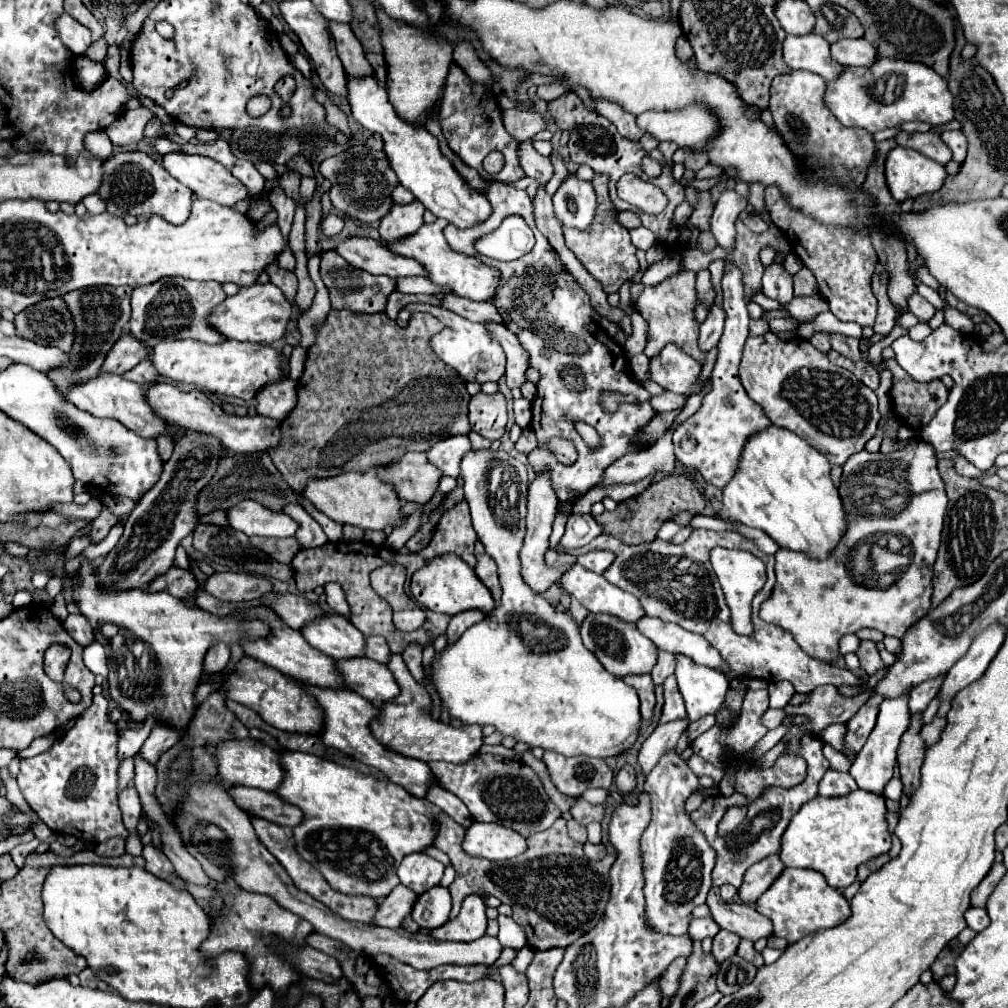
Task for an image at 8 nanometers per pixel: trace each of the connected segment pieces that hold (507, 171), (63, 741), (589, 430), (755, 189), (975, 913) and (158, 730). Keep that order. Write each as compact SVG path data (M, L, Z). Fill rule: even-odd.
M453 63L449 69L449 77L447 77L447 87L445 87L445 95L441 101L441 109L439 109L439 123L441 123L441 131L449 143L449 147L473 169L477 169L481 173L481 177L485 181L501 181L501 183L515 183L519 179L525 177L521 165L519 165L519 141L515 141L503 127L503 113L499 109L497 97L485 89L485 85L475 83L467 77L467 73ZM491 151L501 151L505 155L505 167L495 173L489 175L483 169L483 159L491 153Z
M102 694L93 697L93 705L79 717L77 725L69 729L61 739L53 743L53 747L37 757L23 759L21 761L21 771L17 775L19 789L25 797L25 801L31 805L33 811L39 813L43 823L61 835L73 835L79 841L85 843L97 843L97 841L107 841L111 837L121 837L127 839L129 831L123 825L121 819L121 809L117 801L117 769L119 769L119 759L117 759L117 741L119 741L119 731L117 725L107 719L109 707L107 699Z
M577 423L577 429L579 429L581 437L583 437L589 445L597 445L599 437L597 437L597 431L595 431L593 427L589 427L589 425L585 425L585 423Z
M749 183L749 197L747 197L747 201L755 207L755 211L765 211L763 191L765 191L763 185L759 185L759 183Z
M971 907L967 909L965 913L965 919L967 919L967 927L971 927L973 931L983 931L985 927L989 927L989 915L985 909L981 907Z
M155 725L151 735L147 737L147 741L143 743L141 751L139 751L139 757L143 757L145 761L149 761L151 765L157 765L159 757L169 751L177 741L179 741L179 731L177 729L171 729L167 725Z

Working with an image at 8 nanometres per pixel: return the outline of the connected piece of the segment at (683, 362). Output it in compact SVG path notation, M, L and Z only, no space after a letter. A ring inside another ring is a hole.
M667 345L659 357L651 359L649 371L651 379L663 389L689 397L701 393L709 381L701 379L701 367L703 365L699 365L699 361L683 353L679 347Z

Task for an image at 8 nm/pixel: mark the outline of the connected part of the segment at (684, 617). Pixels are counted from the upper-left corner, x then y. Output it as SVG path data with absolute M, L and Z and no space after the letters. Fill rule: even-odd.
M695 529L689 539L681 545L671 545L669 541L655 539L651 543L641 543L641 545L625 545L623 541L601 533L597 539L593 539L589 545L577 549L564 549L557 545L554 550L557 553L568 553L575 556L585 554L591 549L609 549L617 555L613 565L603 573L603 577L617 585L619 589L633 593L645 613L649 617L657 617L663 621L671 621L681 625L687 631L703 635L719 653L721 657L731 665L733 673L739 675L741 679L765 679L765 681L791 681L797 689L797 693L811 693L819 685L853 685L861 687L863 681L853 675L845 667L835 667L833 663L825 663L819 659L809 657L803 653L803 649L791 639L791 633L787 633L783 627L765 623L759 617L761 603L767 601L773 593L775 585L775 557L761 553L751 541L741 537L739 533L717 533L717 531L707 531L707 529ZM713 547L727 547L727 549L743 549L755 553L765 565L767 565L767 583L761 589L761 593L753 601L753 625L755 625L755 635L753 637L743 637L737 635L731 629L731 617L729 617L729 607L725 605L719 581L715 577L715 571L709 561L709 551Z

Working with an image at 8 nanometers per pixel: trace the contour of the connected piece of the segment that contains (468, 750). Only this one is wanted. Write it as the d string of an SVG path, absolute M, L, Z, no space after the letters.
M391 655L391 661L387 663L387 667L393 671L399 687L401 687L401 695L395 697L393 701L385 703L383 709L379 709L379 717L371 723L371 731L373 735L389 749L405 755L405 757L413 757L413 759L421 759L421 761L447 761L447 763L467 763L473 755L479 753L481 745L483 745L483 733L479 725L461 725L461 727L453 727L447 725L439 719L431 717L431 695L429 691L419 685L401 655Z

